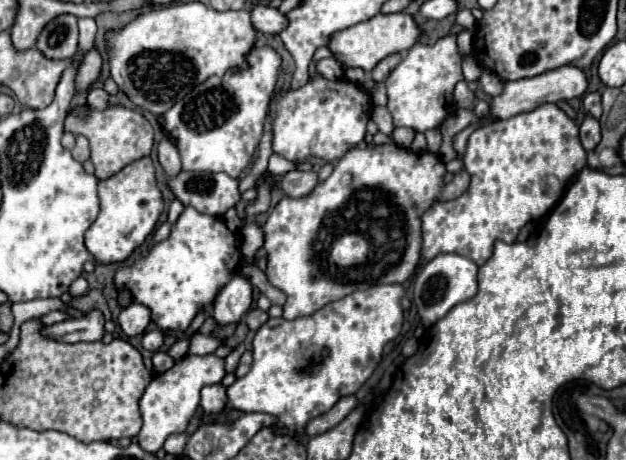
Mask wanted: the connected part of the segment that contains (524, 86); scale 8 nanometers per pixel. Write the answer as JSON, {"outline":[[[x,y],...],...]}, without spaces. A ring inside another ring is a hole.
{"outline":[[[566,65],[566,67],[560,67],[560,69],[554,69],[554,71],[546,71],[542,75],[536,75],[536,77],[530,77],[530,79],[518,79],[518,81],[508,81],[504,83],[504,89],[500,95],[492,97],[490,101],[490,117],[494,119],[510,119],[518,113],[524,113],[524,111],[532,111],[534,107],[542,105],[542,103],[556,103],[556,101],[562,101],[562,99],[574,99],[574,97],[580,97],[584,91],[586,91],[586,75],[582,69],[578,67],[572,67],[572,65]]]}

